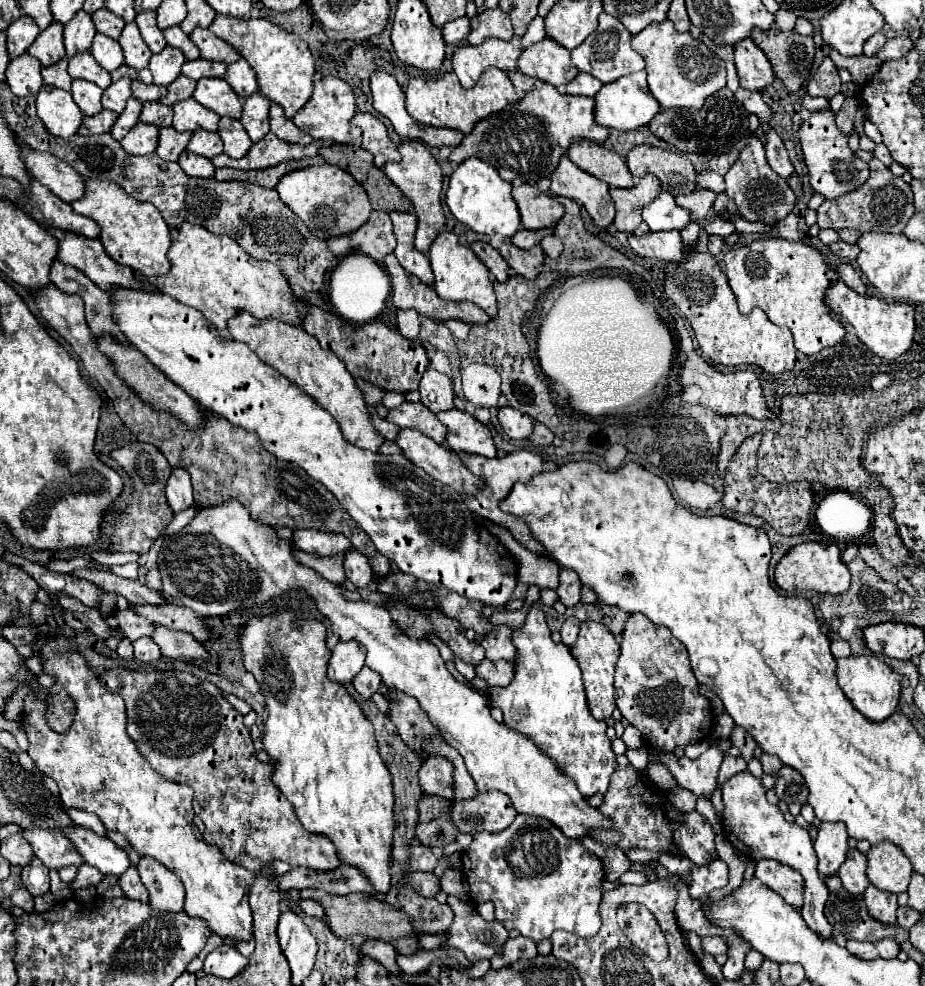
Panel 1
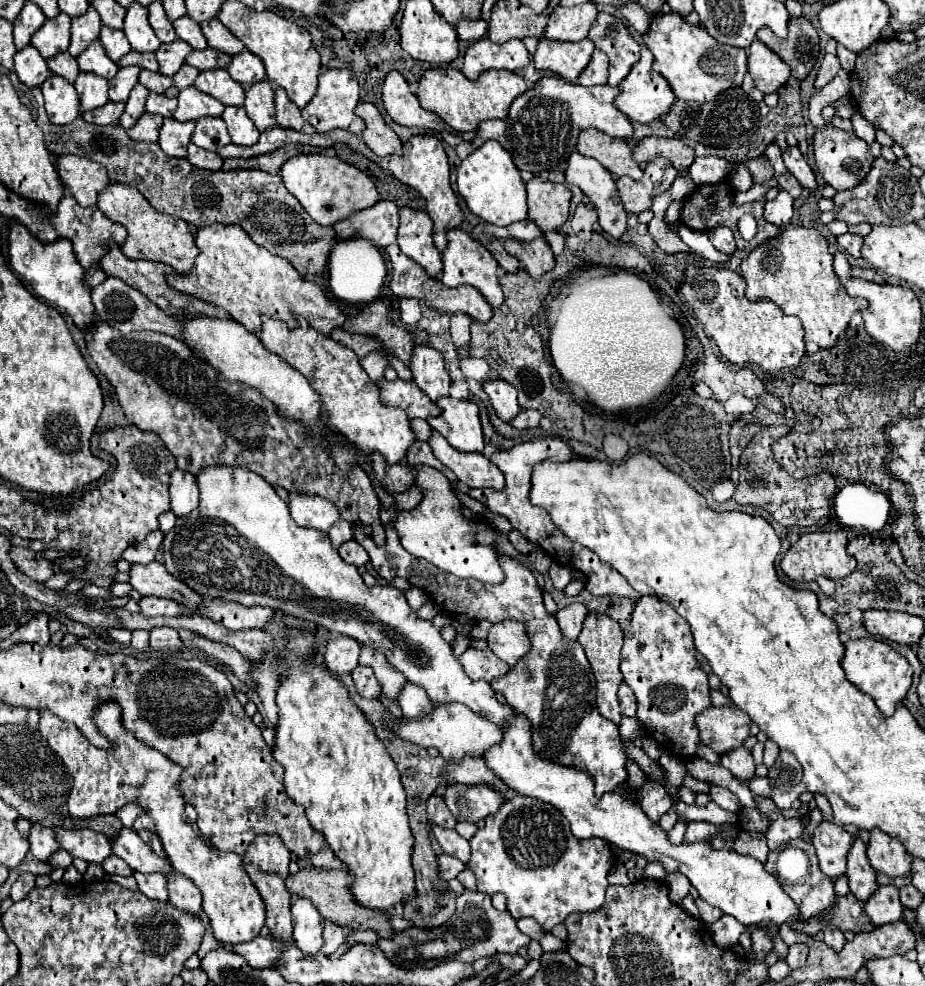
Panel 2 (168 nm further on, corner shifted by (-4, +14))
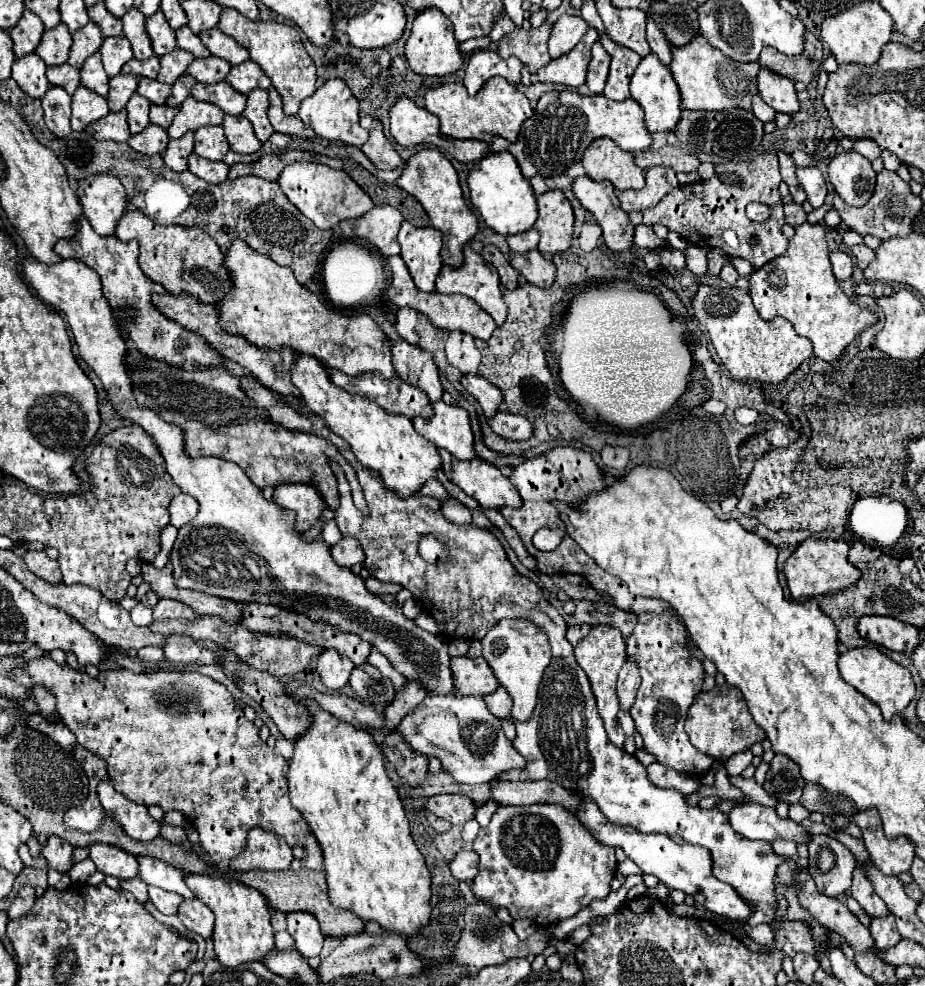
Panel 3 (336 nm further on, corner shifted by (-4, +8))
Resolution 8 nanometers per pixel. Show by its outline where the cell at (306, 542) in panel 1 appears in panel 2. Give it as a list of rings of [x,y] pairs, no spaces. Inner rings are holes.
[[[296,490],[290,492],[288,506],[290,506],[292,518],[300,526],[316,528],[322,532],[328,532],[330,526],[340,518],[338,508],[326,498],[316,498],[310,494],[296,494]]]

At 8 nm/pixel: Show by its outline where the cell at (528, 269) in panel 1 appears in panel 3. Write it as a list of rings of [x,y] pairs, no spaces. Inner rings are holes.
[[[538,250],[526,254],[514,254],[510,264],[534,286],[550,288],[556,276],[556,266],[552,260],[546,260]]]

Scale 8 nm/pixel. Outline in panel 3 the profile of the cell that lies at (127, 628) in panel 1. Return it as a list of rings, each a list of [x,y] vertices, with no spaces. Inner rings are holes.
[[[162,598],[154,606],[154,620],[168,620],[168,618],[186,618],[186,620],[192,620],[192,618],[196,618],[196,614],[192,612],[192,608],[188,608],[186,604],[180,604],[178,600]]]

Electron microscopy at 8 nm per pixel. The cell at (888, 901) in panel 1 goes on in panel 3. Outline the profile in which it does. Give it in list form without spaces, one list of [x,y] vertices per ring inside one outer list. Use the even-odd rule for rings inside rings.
[[[888,914],[884,918],[872,918],[870,920],[870,934],[872,934],[872,938],[880,950],[890,948],[890,946],[900,942],[900,934],[896,930],[892,914]]]

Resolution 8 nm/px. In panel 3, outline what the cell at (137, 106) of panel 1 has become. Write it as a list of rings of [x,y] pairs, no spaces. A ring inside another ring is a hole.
[[[134,94],[134,96],[128,100],[126,112],[128,112],[128,124],[130,124],[130,132],[132,132],[132,134],[142,132],[142,128],[150,124],[150,120],[148,120],[148,110],[150,110],[150,102],[148,102],[144,96]]]

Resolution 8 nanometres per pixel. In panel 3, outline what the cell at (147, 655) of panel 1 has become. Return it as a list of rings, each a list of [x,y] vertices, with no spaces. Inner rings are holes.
[[[166,636],[162,650],[166,660],[170,662],[190,664],[190,662],[198,662],[200,658],[200,646],[188,636]]]

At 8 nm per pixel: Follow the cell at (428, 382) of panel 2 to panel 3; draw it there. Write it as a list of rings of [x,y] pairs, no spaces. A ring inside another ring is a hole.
[[[398,340],[392,346],[392,364],[396,368],[396,374],[404,382],[424,390],[428,394],[430,402],[442,400],[444,388],[440,382],[438,366],[430,352],[418,348],[418,346],[412,346],[406,340]]]

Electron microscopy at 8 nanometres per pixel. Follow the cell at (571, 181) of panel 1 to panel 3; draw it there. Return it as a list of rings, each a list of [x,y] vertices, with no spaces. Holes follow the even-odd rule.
[[[578,176],[572,182],[572,190],[580,204],[596,216],[598,224],[602,226],[604,242],[610,250],[622,252],[632,246],[634,224],[620,208],[616,190],[608,180],[596,182],[588,176]]]

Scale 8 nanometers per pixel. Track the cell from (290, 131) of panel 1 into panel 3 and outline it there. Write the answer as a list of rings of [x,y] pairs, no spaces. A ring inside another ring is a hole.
[[[270,88],[270,108],[268,108],[268,118],[270,124],[274,126],[276,132],[298,136],[298,138],[314,138],[316,134],[298,118],[298,116],[288,116],[282,110],[282,98],[276,92],[276,88]]]

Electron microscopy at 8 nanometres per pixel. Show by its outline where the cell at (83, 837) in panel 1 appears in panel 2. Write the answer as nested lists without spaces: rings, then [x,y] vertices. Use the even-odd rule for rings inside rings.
[[[122,828],[122,832],[116,838],[112,838],[112,850],[136,872],[156,872],[164,876],[172,876],[174,872],[170,862],[166,858],[156,858],[156,854],[148,850],[148,844],[142,842],[142,838],[132,828]]]

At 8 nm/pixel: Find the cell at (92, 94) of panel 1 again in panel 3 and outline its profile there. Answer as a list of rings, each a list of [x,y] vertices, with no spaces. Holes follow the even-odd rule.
[[[78,86],[72,96],[72,130],[84,130],[88,124],[100,120],[110,112],[104,96]]]

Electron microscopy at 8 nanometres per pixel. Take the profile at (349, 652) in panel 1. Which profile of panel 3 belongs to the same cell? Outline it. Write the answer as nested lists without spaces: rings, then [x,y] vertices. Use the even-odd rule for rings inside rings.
[[[324,650],[318,656],[318,666],[316,666],[322,682],[326,688],[338,690],[348,684],[350,672],[354,670],[354,664],[350,660],[344,660],[336,650]]]

